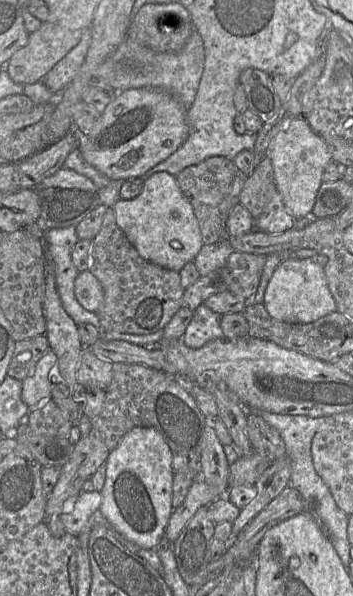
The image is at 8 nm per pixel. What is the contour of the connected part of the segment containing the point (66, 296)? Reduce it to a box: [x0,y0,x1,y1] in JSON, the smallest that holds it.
[44,226,100,329]

